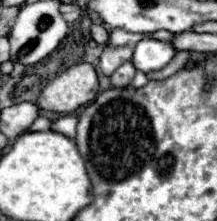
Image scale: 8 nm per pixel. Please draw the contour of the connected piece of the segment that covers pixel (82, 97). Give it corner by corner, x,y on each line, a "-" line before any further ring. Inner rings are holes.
78,63
58,73
48,81
38,97
38,107
44,111
66,115
94,101
98,91
98,77
90,63

